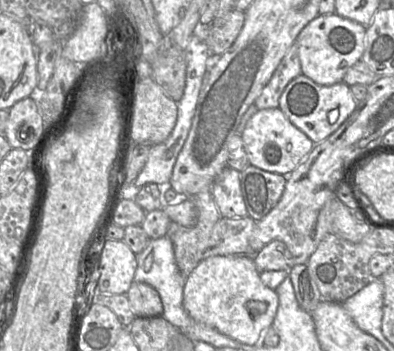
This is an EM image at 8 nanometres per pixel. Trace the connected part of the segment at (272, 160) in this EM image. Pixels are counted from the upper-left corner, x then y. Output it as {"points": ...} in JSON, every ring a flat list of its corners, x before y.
{"points":[[279,108,258,110,248,121,241,137,251,165,281,175,289,175,315,145]]}

